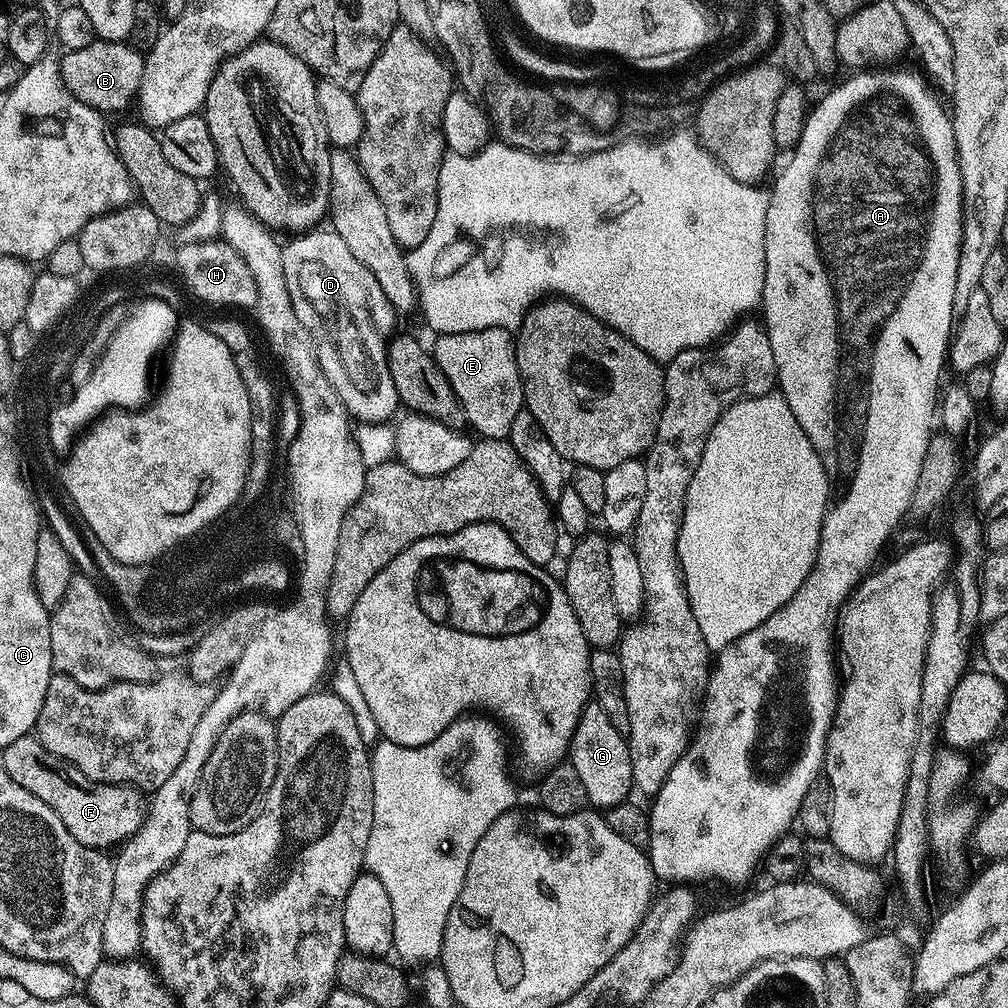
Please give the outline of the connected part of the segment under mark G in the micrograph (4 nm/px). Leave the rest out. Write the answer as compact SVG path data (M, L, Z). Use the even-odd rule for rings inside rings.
M589 702L578 718L578 726L574 730L570 763L578 772L579 781L586 790L588 804L596 810L607 810L625 803L628 795L633 795L632 767L630 766L630 750L628 741L618 730L614 730L614 722L595 702Z

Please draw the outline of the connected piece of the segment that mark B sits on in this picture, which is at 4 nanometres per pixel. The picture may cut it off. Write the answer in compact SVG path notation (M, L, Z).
M98 38L90 46L82 46L82 50L65 51L60 57L60 69L70 94L101 114L124 112L131 104L133 107L140 94L144 56L130 45L128 42Z

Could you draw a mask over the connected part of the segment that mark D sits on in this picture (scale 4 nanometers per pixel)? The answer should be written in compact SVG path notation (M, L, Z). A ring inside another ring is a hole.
M309 230L297 235L282 247L282 274L286 274L286 290L290 290L294 314L298 314L298 322L302 322L302 326L306 326L312 335L318 362L330 386L334 386L338 398L342 398L349 417L368 424L391 421L400 399L398 390L394 390L394 378L390 378L388 342L398 314L390 306L386 294L382 294L382 286L378 286L374 274L370 274L370 270L366 270L354 254L350 254L350 246L342 242L339 234L334 230L320 231Z

